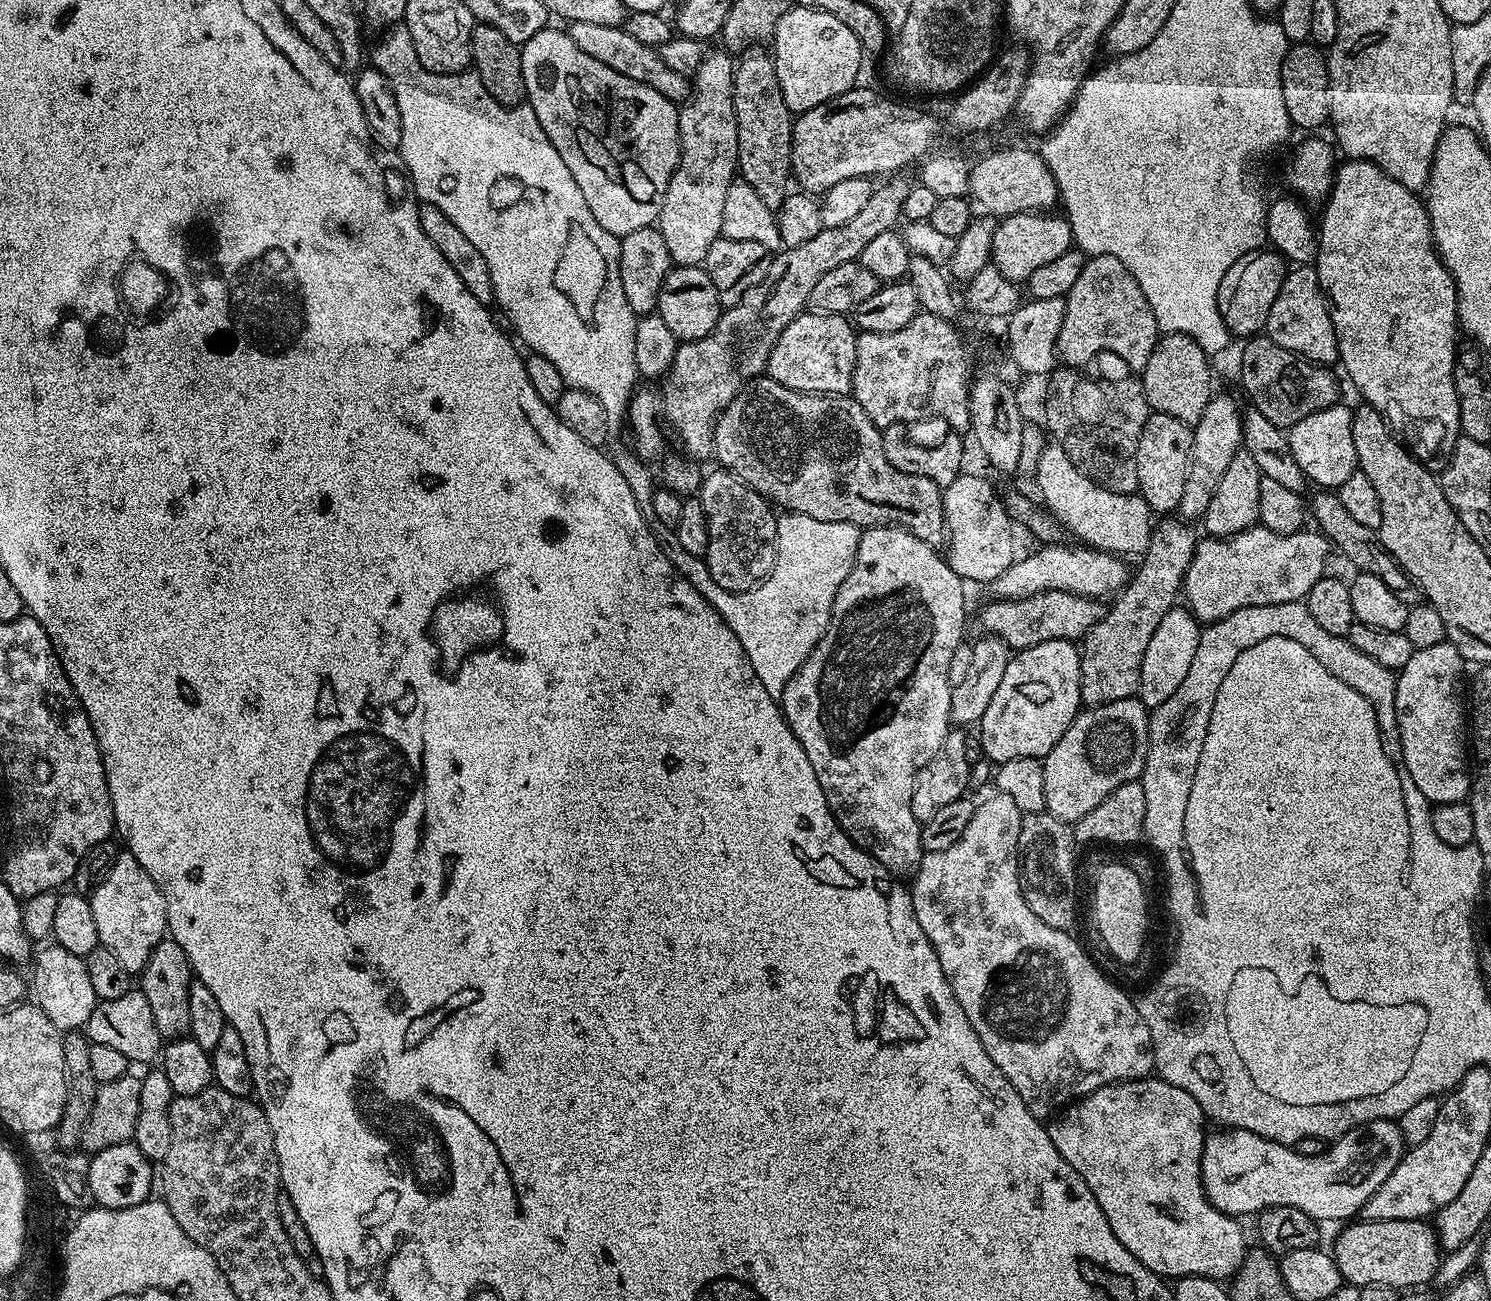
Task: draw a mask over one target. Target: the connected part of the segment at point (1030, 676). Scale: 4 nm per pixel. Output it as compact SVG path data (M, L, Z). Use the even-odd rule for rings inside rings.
M1047 640L1019 649L1009 659L998 691L978 722L981 753L996 766L1014 758L1043 758L1081 708L1080 648L1073 641Z

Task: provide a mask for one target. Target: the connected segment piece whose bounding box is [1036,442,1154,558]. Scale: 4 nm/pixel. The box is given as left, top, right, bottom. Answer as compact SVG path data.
M1048 442L1041 450L1036 460L1036 488L1044 499L1043 507L1052 513L1062 529L1072 531L1080 539L1077 541L1121 558L1139 557L1147 552L1154 527L1154 514L1148 509L1148 503L1138 494L1127 496L1100 489L1066 458L1060 444Z

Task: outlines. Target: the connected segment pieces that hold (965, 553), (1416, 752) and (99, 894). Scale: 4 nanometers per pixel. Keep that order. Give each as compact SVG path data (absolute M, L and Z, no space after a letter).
M962 474L950 482L942 490L944 498L944 527L946 529L946 559L948 565L954 570L954 574L960 576L961 581L969 582L973 580L976 584L991 585L992 581L1007 570L1007 568L1017 559L1016 544L1012 541L1012 530L1014 524L1009 519L1009 514L1005 508L1005 501L992 489L992 484L988 480L983 480L980 476L968 476Z
M1445 642L1438 646L1417 648L1415 654L1410 658L1410 662L1406 662L1406 666L1400 668L1396 677L1396 713L1398 714L1398 734L1402 742L1402 768L1403 771L1410 774L1410 778L1414 778L1418 790L1422 790L1422 794L1426 794L1429 804L1433 806L1438 804L1463 804L1469 799L1472 790L1473 773L1471 771L1464 772L1464 767L1467 764L1469 767L1470 764L1470 720L1466 715L1466 676L1464 680L1464 667L1466 667L1466 661L1461 652L1453 644Z
M124 850L117 855L110 874L106 874L102 886L92 892L90 899L101 945L109 948L128 972L143 972L154 946L158 946L158 942L165 939L168 932L166 902L154 878L142 870L138 858Z

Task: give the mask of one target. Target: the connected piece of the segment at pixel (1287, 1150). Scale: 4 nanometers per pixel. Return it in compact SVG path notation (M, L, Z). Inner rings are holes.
M1387 1119L1375 1120L1350 1130L1340 1139L1331 1141L1325 1147L1324 1152L1314 1158L1306 1158L1304 1154L1298 1154L1295 1147L1267 1140L1250 1130L1224 1128L1216 1131L1220 1132L1204 1137L1204 1149L1200 1159L1204 1193L1208 1195L1209 1202L1218 1210L1237 1218L1245 1218L1244 1216L1250 1215L1251 1212L1259 1214L1274 1206L1294 1206L1310 1214L1310 1218L1318 1222L1351 1221L1355 1217L1352 1215L1355 1212L1357 1215L1363 1209L1370 1194L1374 1194L1374 1190L1378 1190L1378 1186L1382 1186L1382 1182L1386 1182L1390 1174L1394 1174L1394 1166L1400 1164L1406 1151L1404 1135L1399 1123L1396 1120Z

